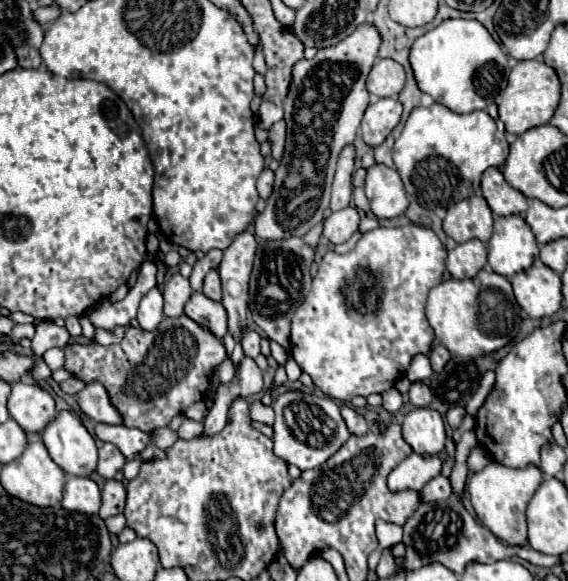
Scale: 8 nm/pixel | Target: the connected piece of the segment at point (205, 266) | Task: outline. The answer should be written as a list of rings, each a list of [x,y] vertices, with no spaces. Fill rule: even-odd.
[[[212,249],[212,251],[208,251],[206,255],[202,255],[202,257],[194,263],[194,269],[192,269],[192,275],[190,275],[190,287],[192,287],[194,291],[200,291],[206,273],[212,271],[212,269],[218,269],[220,261],[222,261],[222,251],[220,251],[220,249]]]

